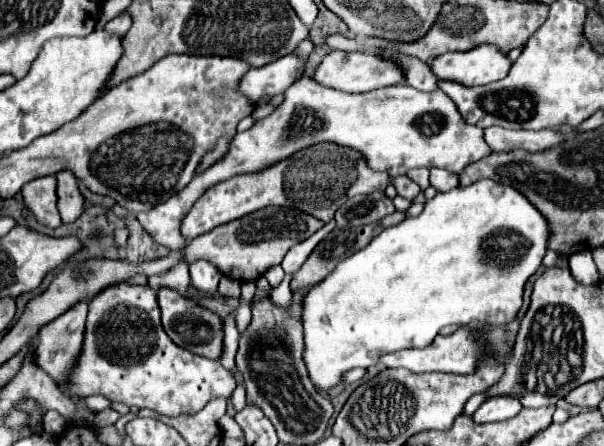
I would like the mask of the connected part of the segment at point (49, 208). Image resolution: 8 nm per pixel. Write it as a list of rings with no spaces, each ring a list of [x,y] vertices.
[[[39,177],[29,181],[21,189],[25,207],[35,215],[37,223],[45,227],[61,227],[61,217],[57,211],[57,195],[55,195],[55,177]]]

